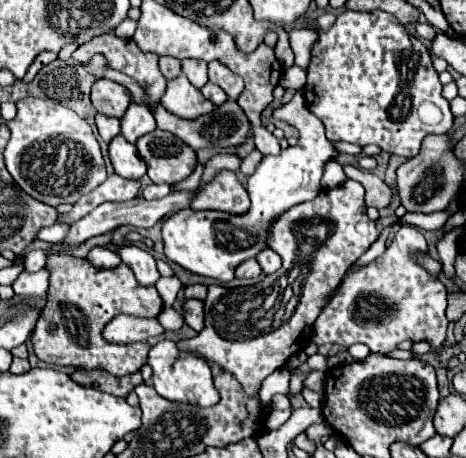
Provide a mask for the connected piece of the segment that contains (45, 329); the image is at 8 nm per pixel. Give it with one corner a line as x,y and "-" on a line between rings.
50,255
46,269
50,273
50,289
46,307
34,327
34,353
46,363
74,365
82,369
98,367
116,377
138,371
146,363
150,345
112,345
102,339
102,329
112,317
120,313
134,317
154,317
154,311
162,311
162,299
156,287
140,287
134,279
134,273
124,263
116,269
96,269
84,259
72,255

